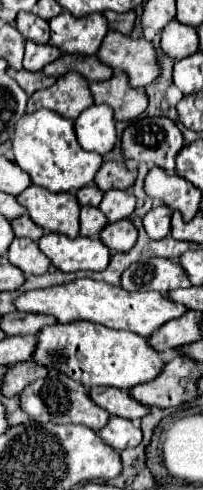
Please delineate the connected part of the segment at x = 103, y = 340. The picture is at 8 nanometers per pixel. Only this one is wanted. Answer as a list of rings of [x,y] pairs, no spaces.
[[[57,322],[39,330],[39,344],[35,346],[35,356],[31,360],[45,368],[51,366],[57,372],[67,374],[85,388],[113,386],[121,390],[131,390],[137,384],[153,380],[165,366],[165,362],[145,338],[127,330],[111,330],[93,322]]]

